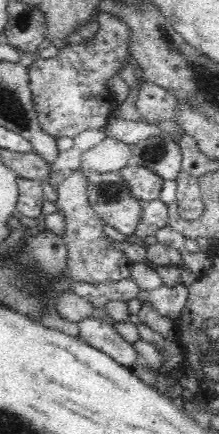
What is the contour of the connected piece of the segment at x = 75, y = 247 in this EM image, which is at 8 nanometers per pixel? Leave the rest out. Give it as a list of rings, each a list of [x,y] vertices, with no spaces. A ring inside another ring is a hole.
[[[81,169],[66,179],[59,178],[56,193],[54,205],[60,210],[59,214],[65,222],[61,237],[68,248],[67,268],[72,279],[87,284],[111,284],[131,279],[130,270],[134,262],[129,260],[125,252],[115,246],[115,241],[105,233],[107,221],[101,220],[91,208],[86,193],[86,180]]]

